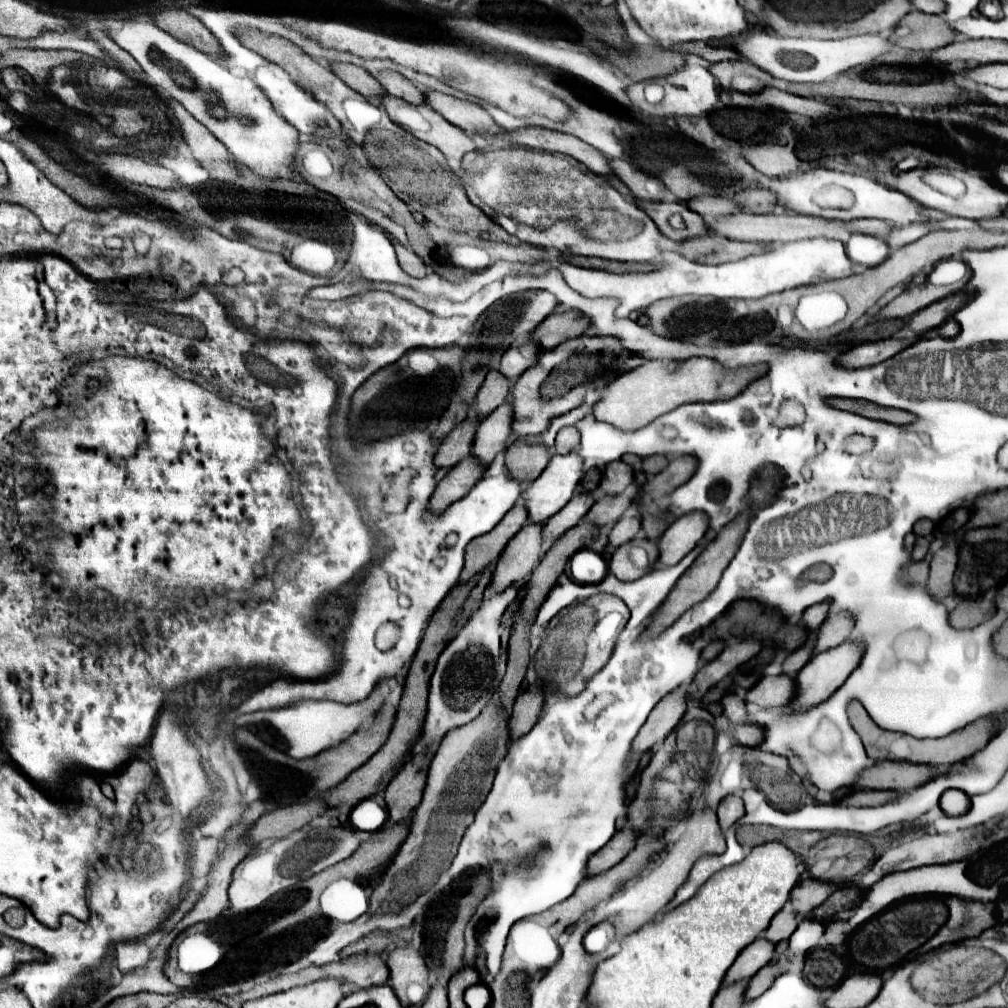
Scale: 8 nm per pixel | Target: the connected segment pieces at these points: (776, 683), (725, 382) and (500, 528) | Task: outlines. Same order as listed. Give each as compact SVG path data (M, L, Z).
M781 674L781 676L763 676L749 692L747 692L747 702L755 702L757 706L763 708L773 708L773 706L787 706L789 700L793 698L795 692L795 682Z
M693 358L677 364L677 368L669 370L663 362L645 362L621 376L613 378L601 398L593 406L595 420L613 424L623 432L631 432L643 428L653 422L657 416L675 410L687 402L709 402L709 400L725 400L737 396L755 376L759 376L763 368L743 368L737 372L725 372L715 360L709 358Z
M519 502L491 532L479 536L477 540L471 540L469 548L465 548L465 568L459 582L469 582L475 574L491 568L491 564L495 564L499 554L503 552L505 544L525 526L525 522L527 512L525 506Z

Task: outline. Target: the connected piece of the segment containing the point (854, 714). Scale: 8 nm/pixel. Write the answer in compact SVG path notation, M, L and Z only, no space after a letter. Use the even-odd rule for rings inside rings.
M849 702L849 708L847 708L847 714L849 714L849 720L851 720L851 726L859 732L861 740L863 740L863 746L867 750L867 756L873 758L873 760L899 760L899 762L913 762L913 764L927 764L927 766L933 766L933 768L947 768L955 762L961 762L969 756L973 756L977 750L981 750L989 740L991 736L995 734L995 720L989 720L989 718L983 718L983 720L977 720L969 726L965 726L963 730L955 732L949 740L949 736L945 738L937 738L937 740L917 740L909 734L899 734L899 732L889 732L889 730L883 730L879 728L869 716L867 716L867 710L859 704L859 702Z

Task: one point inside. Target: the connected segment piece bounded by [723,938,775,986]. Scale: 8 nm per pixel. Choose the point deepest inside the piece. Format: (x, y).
(756, 955)

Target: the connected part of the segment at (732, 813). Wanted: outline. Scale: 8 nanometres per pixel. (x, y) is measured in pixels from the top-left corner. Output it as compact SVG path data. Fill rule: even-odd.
M727 796L727 798L723 798L721 804L719 804L719 808L717 808L717 818L719 818L721 830L725 832L743 814L745 814L745 806L743 806L743 800L739 796Z

